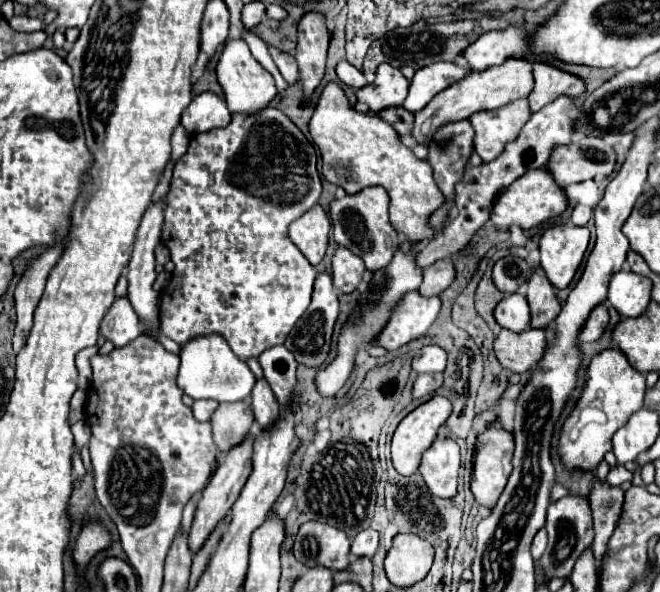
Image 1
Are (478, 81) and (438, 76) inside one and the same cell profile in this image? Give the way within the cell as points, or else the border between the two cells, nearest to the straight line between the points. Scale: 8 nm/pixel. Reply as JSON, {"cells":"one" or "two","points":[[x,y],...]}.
{"cells":"two","points":[[413,114],[424,109],[440,91],[445,91],[453,86],[454,83],[465,79],[473,71]]}

